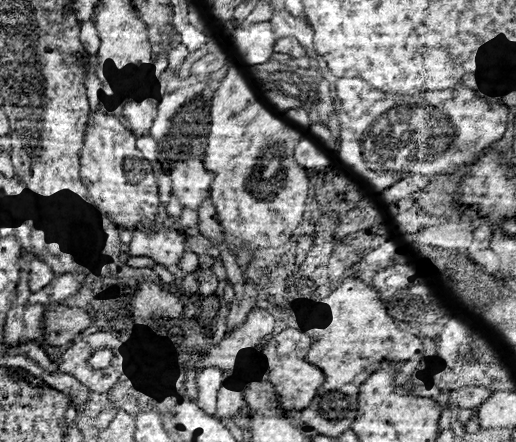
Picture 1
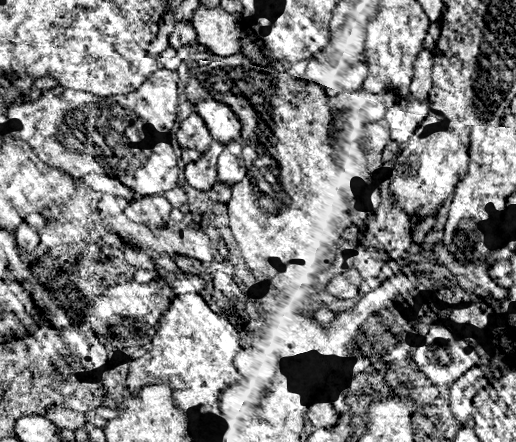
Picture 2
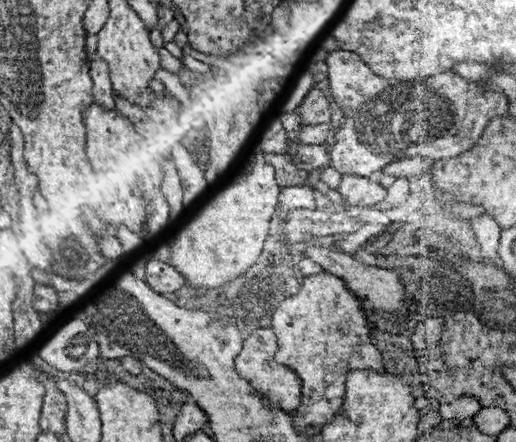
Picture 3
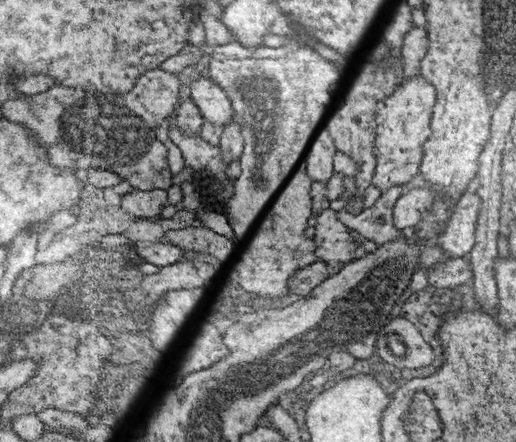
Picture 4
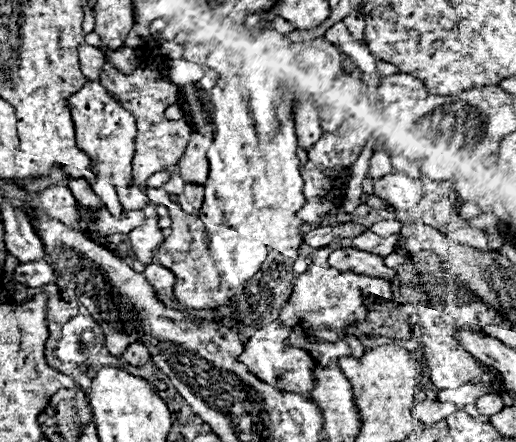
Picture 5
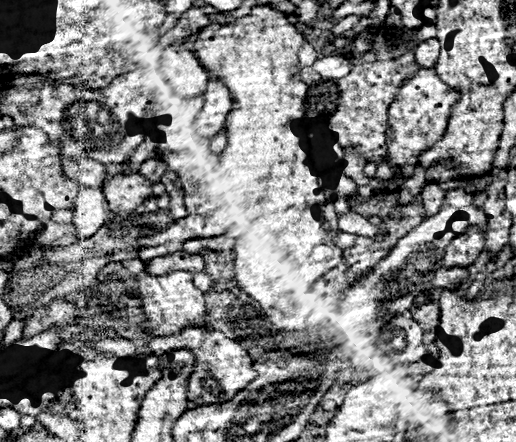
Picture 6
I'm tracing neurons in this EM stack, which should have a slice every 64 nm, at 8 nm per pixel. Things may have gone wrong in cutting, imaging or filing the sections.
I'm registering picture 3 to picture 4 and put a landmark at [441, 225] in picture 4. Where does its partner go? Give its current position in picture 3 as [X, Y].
[61, 253]

